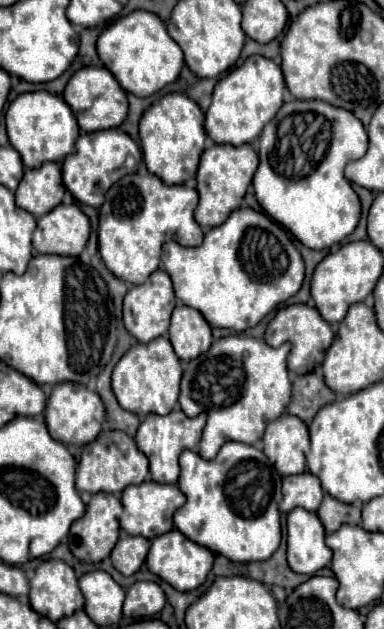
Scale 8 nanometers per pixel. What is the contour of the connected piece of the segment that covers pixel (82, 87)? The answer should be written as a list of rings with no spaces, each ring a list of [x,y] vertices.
[[[87,66],[87,68],[81,68],[79,72],[75,72],[71,76],[71,80],[67,82],[63,98],[71,106],[75,118],[79,122],[79,128],[83,132],[97,132],[97,130],[107,130],[107,128],[119,128],[121,122],[127,116],[127,94],[119,86],[115,76],[111,76],[111,72],[107,68]]]

